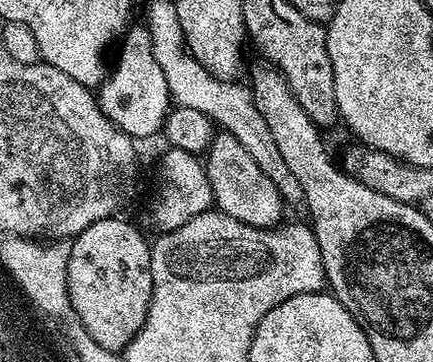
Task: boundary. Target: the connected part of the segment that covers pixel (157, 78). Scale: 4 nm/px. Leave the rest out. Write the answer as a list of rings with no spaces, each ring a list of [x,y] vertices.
[[[132,24],[121,38],[118,46],[119,58],[116,61],[114,58],[113,68],[99,86],[97,100],[103,108],[103,114],[117,128],[130,137],[142,139],[162,130],[163,124],[167,122],[167,115],[173,108],[173,102],[169,95],[169,83],[165,83],[165,75],[153,56],[153,39],[149,39],[146,24],[134,25]]]

